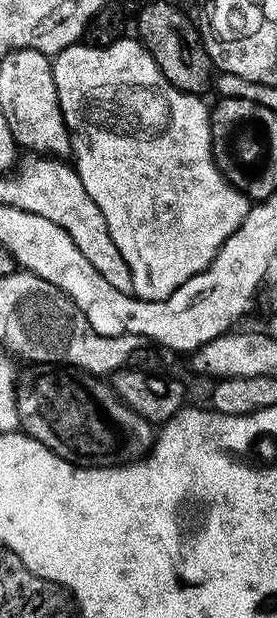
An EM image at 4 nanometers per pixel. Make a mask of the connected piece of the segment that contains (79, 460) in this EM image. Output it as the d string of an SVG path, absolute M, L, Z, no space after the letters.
M57 368L53 374L53 378L41 378L37 382L37 387L32 390L31 387L22 385L17 395L17 408L21 411L21 420L23 423L24 433L28 434L30 438L37 438L40 442L45 443L51 452L58 454L63 460L68 462L76 462L78 466L119 466L122 464L128 464L136 459L144 458L143 448L137 448L137 432L131 432L129 428L125 428L124 423L117 418L113 418L113 414L107 410L107 400L117 398L116 392L114 392L112 385L108 381L102 380L100 377L86 374L80 370L74 370L72 368Z

